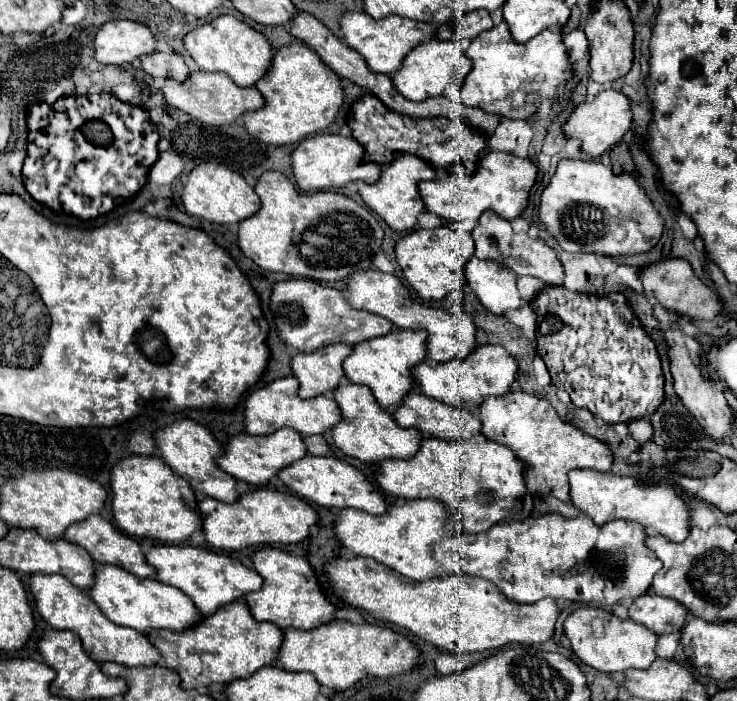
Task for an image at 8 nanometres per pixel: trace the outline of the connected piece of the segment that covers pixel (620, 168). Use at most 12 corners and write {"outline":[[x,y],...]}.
{"outline":[[624,141],[610,151],[614,173],[632,173],[634,163]]}

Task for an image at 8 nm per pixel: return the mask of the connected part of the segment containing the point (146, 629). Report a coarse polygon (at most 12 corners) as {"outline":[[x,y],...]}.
{"outline":[[94,567],[90,599],[140,633],[182,631],[202,615],[154,577]]}

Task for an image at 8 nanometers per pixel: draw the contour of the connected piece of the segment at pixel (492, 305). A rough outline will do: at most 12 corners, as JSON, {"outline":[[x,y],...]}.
{"outline":[[472,257],[466,281],[496,315],[520,307],[516,275]]}

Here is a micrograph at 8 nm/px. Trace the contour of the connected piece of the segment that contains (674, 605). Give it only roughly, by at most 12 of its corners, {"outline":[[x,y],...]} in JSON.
{"outline":[[646,593],[628,615],[656,635],[680,631],[688,613],[670,597]]}

